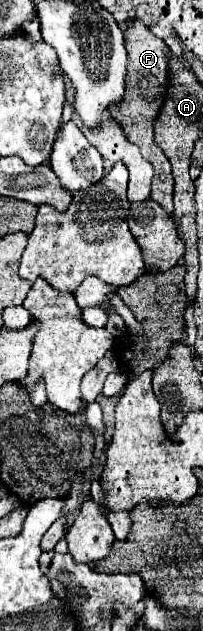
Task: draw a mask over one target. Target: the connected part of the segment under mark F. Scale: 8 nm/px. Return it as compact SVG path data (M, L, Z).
M140 20L130 22L128 32L124 34L124 44L128 50L128 74L126 74L126 94L120 106L112 108L114 120L122 124L122 130L128 142L136 144L142 156L154 166L154 180L152 180L152 200L156 200L166 212L172 214L172 172L170 162L164 152L154 142L154 122L162 110L166 100L166 86L168 86L168 70L170 70L170 48L164 44L162 38L154 36Z

